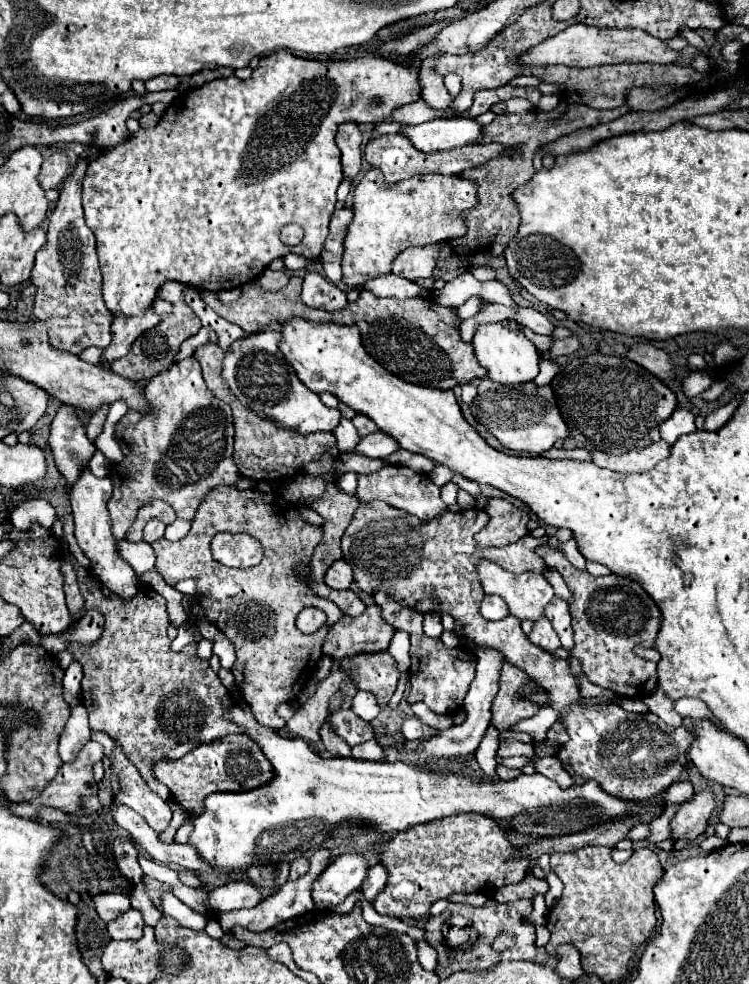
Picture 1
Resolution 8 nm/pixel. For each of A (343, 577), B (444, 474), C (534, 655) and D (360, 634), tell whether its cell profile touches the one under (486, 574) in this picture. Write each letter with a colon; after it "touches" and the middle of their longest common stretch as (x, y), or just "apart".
A: apart
B: apart
C: touches (503, 571)
D: apart

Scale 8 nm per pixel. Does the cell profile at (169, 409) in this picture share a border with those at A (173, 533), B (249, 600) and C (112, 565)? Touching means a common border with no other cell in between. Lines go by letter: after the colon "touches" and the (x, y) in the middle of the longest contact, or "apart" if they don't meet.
A: touches (183, 519)
B: touches (208, 495)
C: touches (108, 509)

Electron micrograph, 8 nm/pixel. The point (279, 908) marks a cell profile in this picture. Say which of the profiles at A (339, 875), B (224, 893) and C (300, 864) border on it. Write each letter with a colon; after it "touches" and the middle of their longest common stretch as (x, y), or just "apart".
A: touches (313, 882)
B: touches (239, 909)
C: touches (301, 876)

